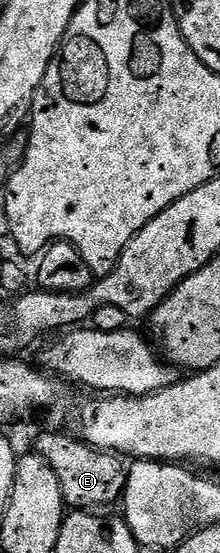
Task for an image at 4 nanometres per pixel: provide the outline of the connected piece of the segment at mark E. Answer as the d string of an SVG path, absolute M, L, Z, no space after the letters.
M63 432L41 433L35 440L33 452L53 466L57 482L61 482L64 505L68 509L103 510L106 504L118 505L122 501L127 485L127 468L116 453L105 452L86 444L78 435L66 436Z

